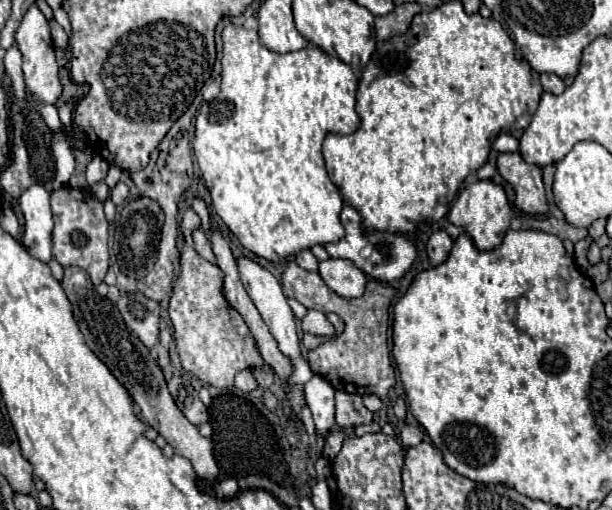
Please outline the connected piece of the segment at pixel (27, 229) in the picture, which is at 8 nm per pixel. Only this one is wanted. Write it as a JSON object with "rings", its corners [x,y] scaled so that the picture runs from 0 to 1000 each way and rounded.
{"rings":[[[52,363],[33,386],[33,406],[39,418],[39,465],[36,476],[49,500],[78,516],[85,508],[85,418],[82,418],[82,378],[69,363]]]}

